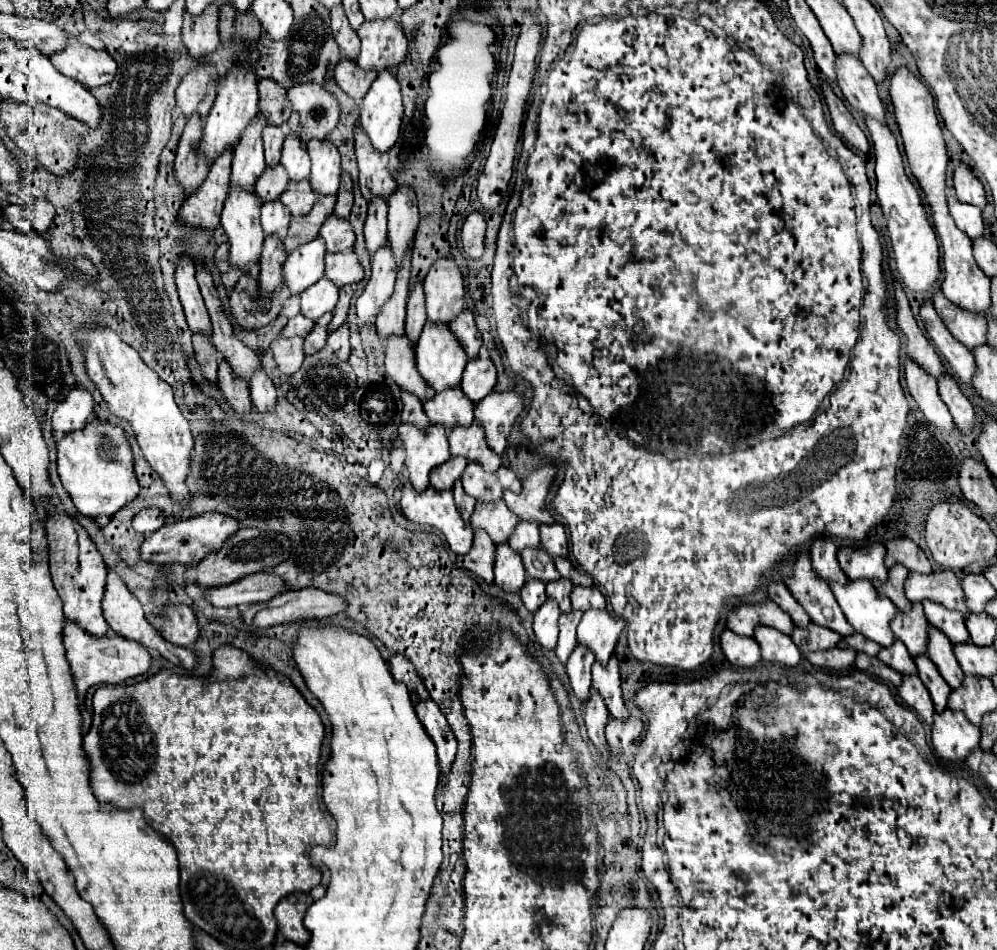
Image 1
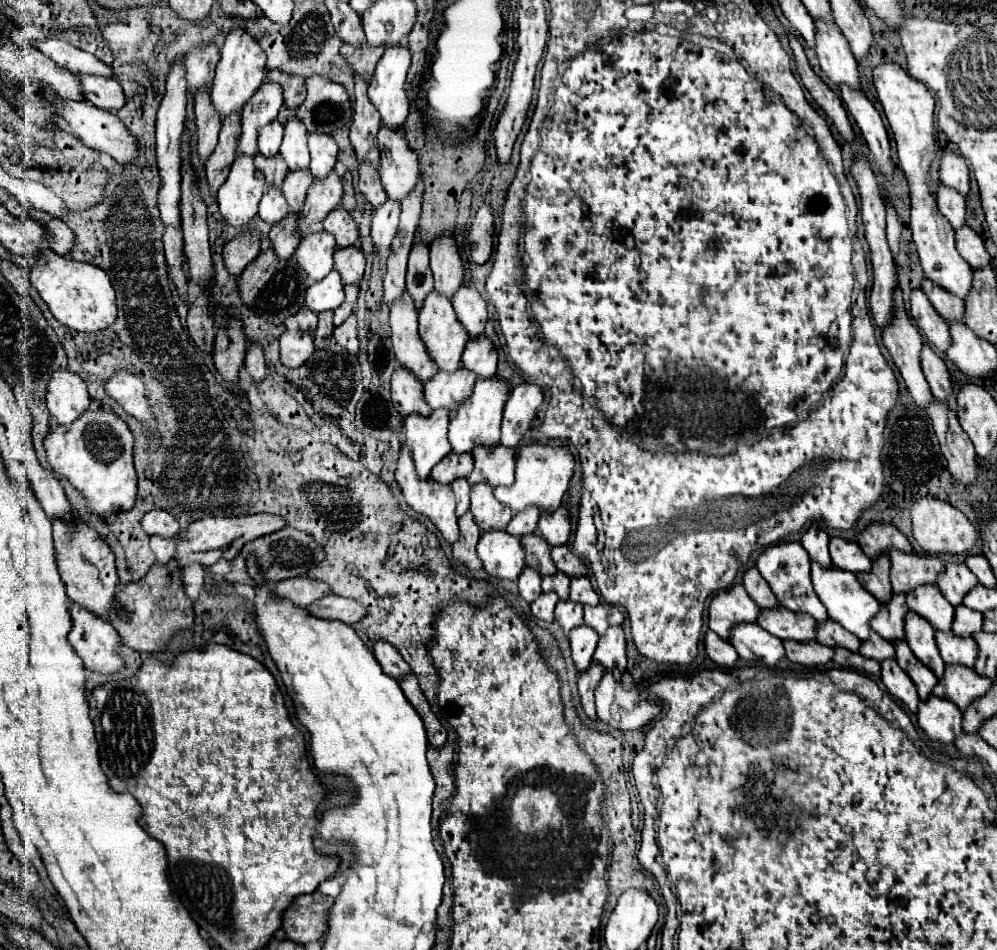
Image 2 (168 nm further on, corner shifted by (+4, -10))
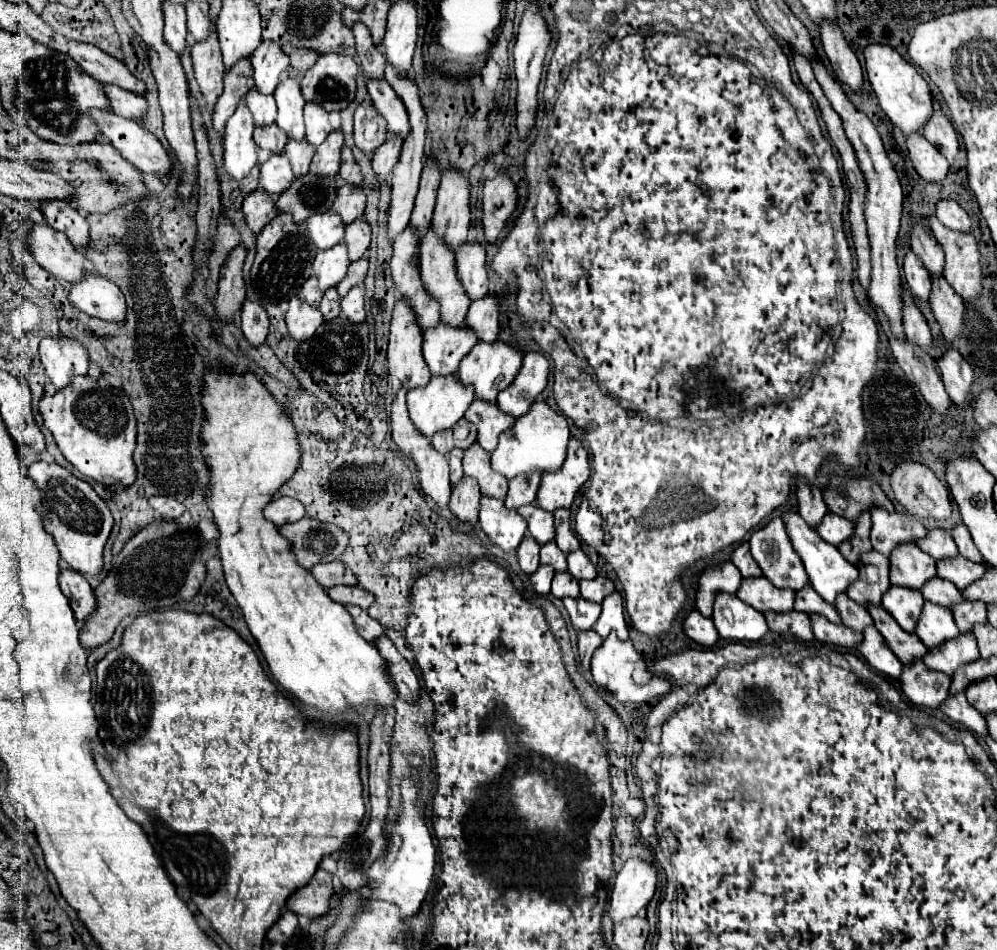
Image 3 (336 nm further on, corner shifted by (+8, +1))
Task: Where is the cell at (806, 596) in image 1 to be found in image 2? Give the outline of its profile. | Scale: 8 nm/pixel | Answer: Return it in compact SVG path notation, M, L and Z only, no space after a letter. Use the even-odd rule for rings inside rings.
M781 542L781 544L765 548L757 558L757 568L759 568L761 576L769 582L779 604L783 604L785 608L789 608L793 612L805 612L805 614L813 616L817 622L825 622L829 618L825 606L821 604L819 596L813 590L813 584L811 584L809 554L799 542Z

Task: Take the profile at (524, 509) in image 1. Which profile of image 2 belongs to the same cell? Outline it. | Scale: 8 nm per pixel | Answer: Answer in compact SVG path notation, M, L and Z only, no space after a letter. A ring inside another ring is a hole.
M527 444L519 450L517 466L515 466L515 482L513 486L495 488L495 498L507 504L513 512L519 512L527 506L539 506L541 510L557 510L563 494L569 488L569 480L573 476L575 458L567 446L543 446L543 444Z

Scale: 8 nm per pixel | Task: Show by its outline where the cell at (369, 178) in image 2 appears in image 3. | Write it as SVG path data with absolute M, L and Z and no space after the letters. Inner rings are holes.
M363 103L357 107L353 137L355 145L369 157L373 157L375 151L387 141L385 121L371 103Z

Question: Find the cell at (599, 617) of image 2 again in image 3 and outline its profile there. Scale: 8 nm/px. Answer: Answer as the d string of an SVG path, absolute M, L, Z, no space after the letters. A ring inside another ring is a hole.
M595 577L591 581L583 581L581 583L581 597L593 603L603 603L603 599L607 595L611 595L615 591L613 583L605 577Z

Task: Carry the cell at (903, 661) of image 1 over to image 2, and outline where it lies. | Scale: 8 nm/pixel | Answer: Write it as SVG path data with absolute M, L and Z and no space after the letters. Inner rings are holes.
M871 630L867 642L861 642L859 654L863 654L865 658L875 658L875 660L883 660L883 658L895 658L895 648L891 642L887 642L885 638L879 638L879 634L875 634Z

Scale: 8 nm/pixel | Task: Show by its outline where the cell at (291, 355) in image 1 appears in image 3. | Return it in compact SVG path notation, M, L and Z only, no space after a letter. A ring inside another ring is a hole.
M293 297L289 301L289 309L285 313L285 323L287 323L289 337L293 337L295 341L301 343L301 341L307 341L313 337L317 327L323 323L323 315L317 307L307 305L299 297Z

